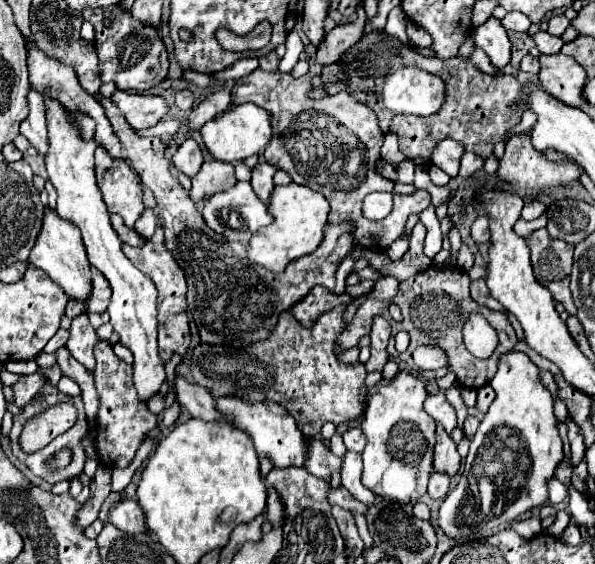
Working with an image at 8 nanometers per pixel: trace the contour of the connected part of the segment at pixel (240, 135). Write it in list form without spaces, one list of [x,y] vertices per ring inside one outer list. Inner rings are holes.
[[[242,103],[242,105],[230,107],[228,111],[208,121],[200,129],[200,133],[208,151],[214,155],[214,159],[226,161],[226,163],[238,163],[238,161],[244,161],[246,157],[264,153],[266,145],[272,139],[272,115],[266,109],[254,107],[254,103]]]

